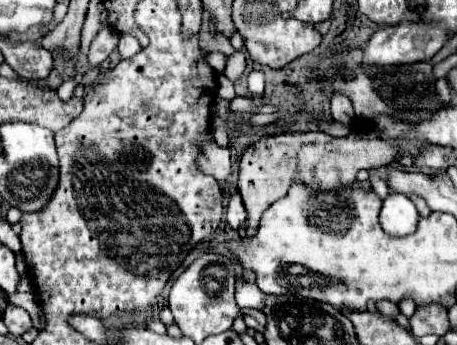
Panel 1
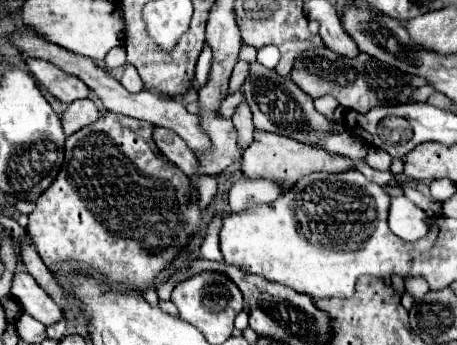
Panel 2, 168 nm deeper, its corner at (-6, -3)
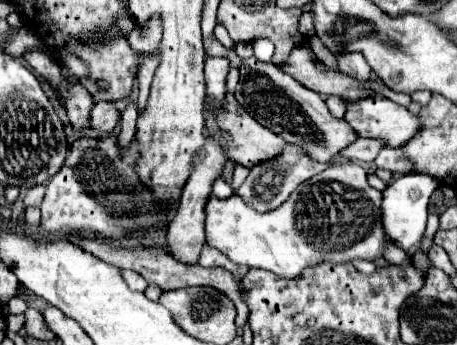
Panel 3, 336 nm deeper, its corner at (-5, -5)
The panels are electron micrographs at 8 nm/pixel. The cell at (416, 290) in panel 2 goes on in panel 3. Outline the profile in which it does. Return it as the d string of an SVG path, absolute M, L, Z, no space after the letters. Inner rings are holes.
M387 242L387 250L383 250L383 258L387 262L393 262L393 264L401 264L401 262L409 260L409 256L401 248L397 248L397 246L389 244L389 242Z

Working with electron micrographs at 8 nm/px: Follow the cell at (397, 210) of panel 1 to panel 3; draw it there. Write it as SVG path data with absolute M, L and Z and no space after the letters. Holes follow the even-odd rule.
M411 172L405 174L391 184L387 184L383 192L383 206L381 206L381 222L383 230L389 236L389 240L399 246L401 250L409 250L413 244L421 242L425 236L425 226L427 226L427 208L429 208L429 198L439 186L439 180L433 180L427 174Z

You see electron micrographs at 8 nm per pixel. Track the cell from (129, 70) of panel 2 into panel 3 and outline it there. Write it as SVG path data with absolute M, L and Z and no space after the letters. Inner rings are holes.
M129 104L129 106L123 110L123 116L121 116L121 132L119 132L119 146L121 146L121 148L127 148L127 146L133 142L137 116L139 116L139 112L135 110L133 104Z

